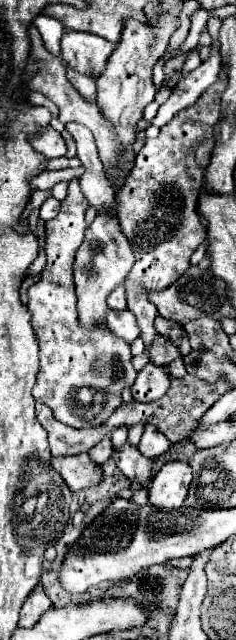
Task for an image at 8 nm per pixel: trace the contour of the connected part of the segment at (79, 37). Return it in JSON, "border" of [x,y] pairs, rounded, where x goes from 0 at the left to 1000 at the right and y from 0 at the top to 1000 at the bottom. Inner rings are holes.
{"border":[[[280,48],[263,55],[263,92],[356,117],[424,117],[483,73],[458,61],[381,52]]]}

